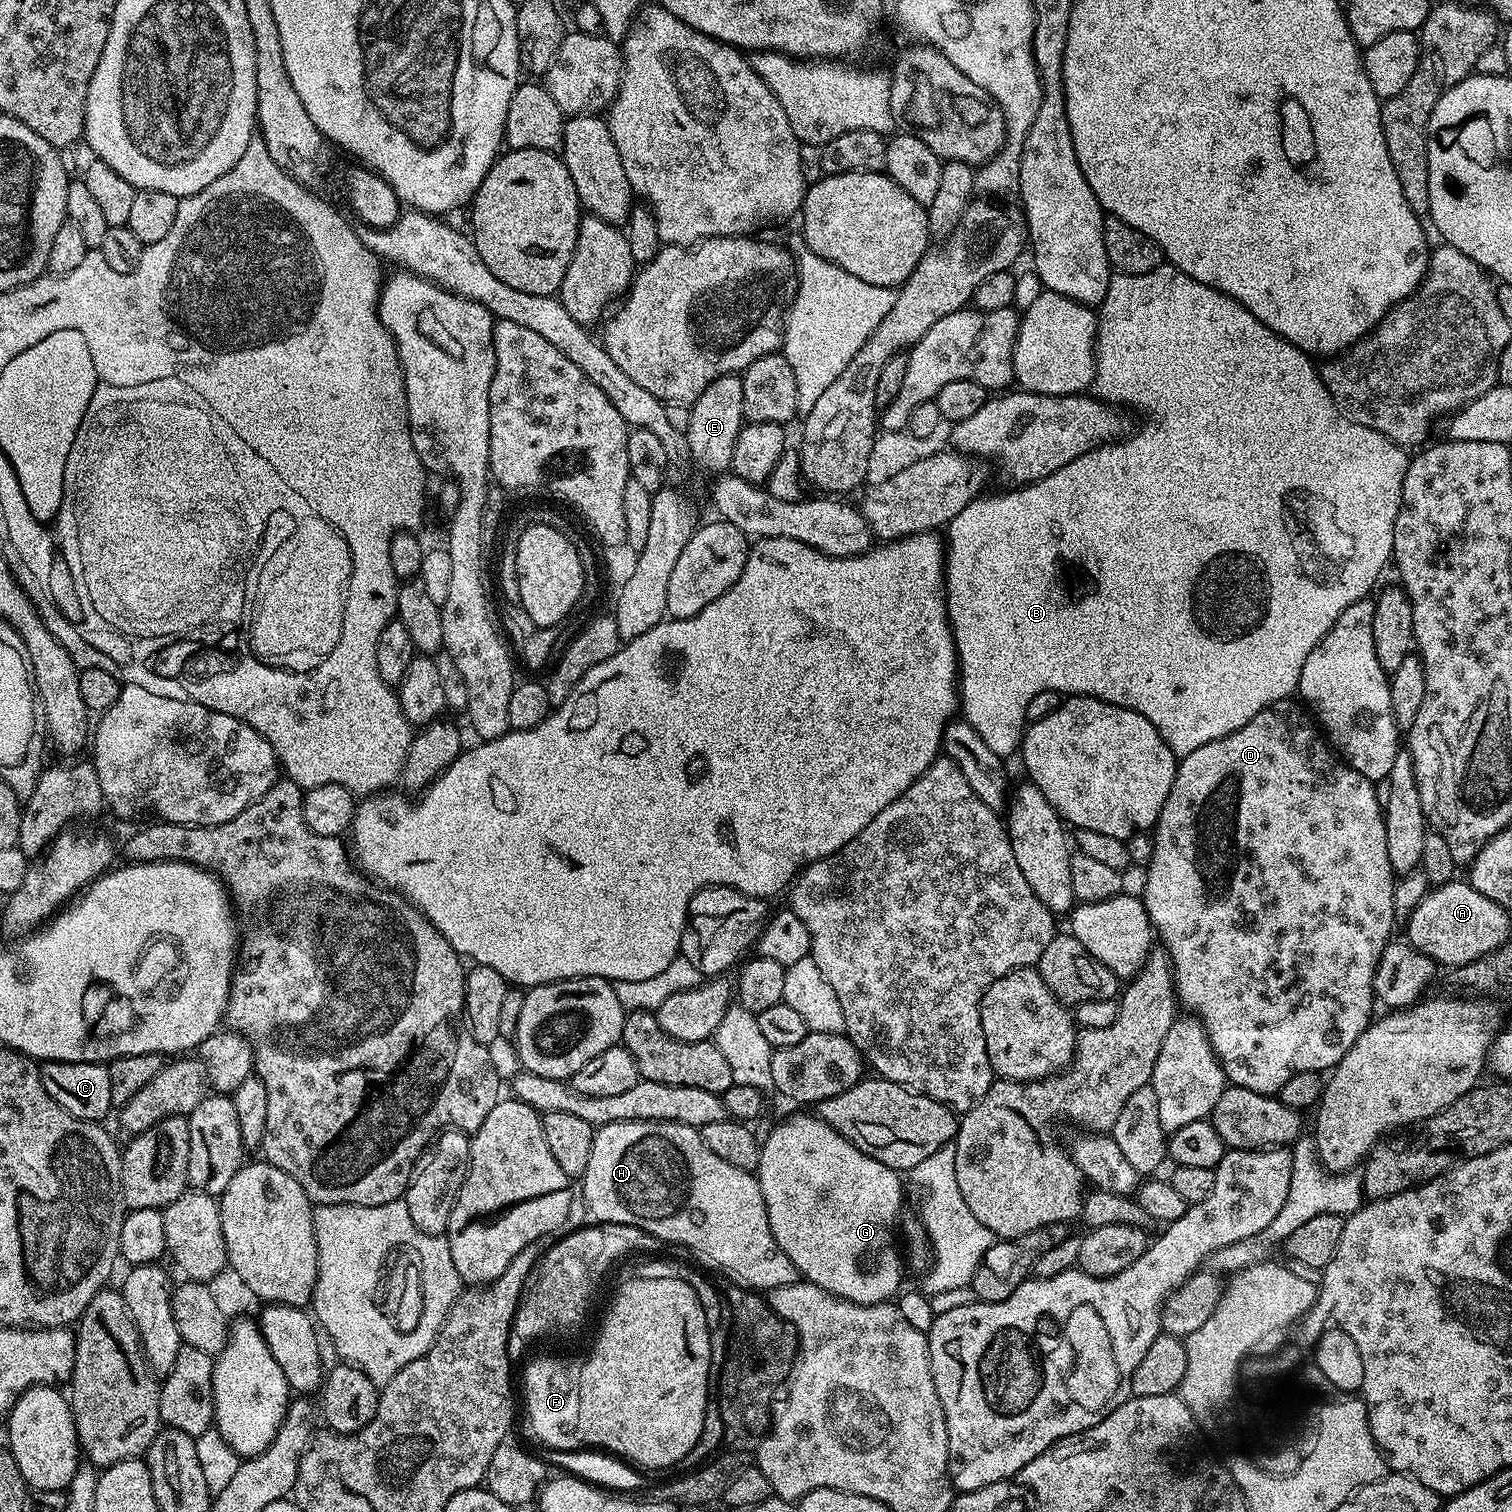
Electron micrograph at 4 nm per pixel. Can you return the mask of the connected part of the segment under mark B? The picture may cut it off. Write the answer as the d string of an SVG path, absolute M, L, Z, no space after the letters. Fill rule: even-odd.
M1167 262L1161 263L1160 267L1150 270L1146 274L1137 276L1113 275L1111 282L1108 283L1108 293L1104 303L1098 308L1098 323L1096 325L1095 339L1096 353L1096 376L1094 381L1094 392L1097 397L1111 402L1117 406L1127 406L1129 409L1137 408L1140 412L1148 415L1149 424L1135 434L1127 438L1103 444L1101 448L1092 448L1086 454L1074 458L1062 470L1054 470L1041 480L1034 480L1030 484L1013 487L1013 492L1000 492L997 496L981 495L979 498L970 502L962 514L958 514L946 525L947 539L950 541L950 547L946 552L946 563L944 566L944 594L948 602L948 620L952 623L952 637L956 643L956 663L958 665L958 708L962 713L963 719L968 721L974 730L978 730L978 738L994 750L1001 758L1008 758L1012 751L1017 751L1018 745L1022 740L1022 733L1026 728L1024 715L1026 706L1034 694L1043 692L1059 692L1068 696L1096 696L1100 700L1106 701L1114 706L1122 706L1126 710L1134 710L1158 730L1162 742L1170 746L1170 750L1175 756L1182 757L1190 754L1190 750L1198 750L1198 746L1206 746L1206 742L1214 742L1231 732L1237 732L1254 714L1266 710L1271 704L1276 704L1280 700L1287 700L1299 689L1300 675L1302 666L1306 666L1306 658L1310 658L1310 650L1322 642L1322 638L1338 622L1338 618L1348 606L1354 606L1354 602L1365 599L1369 595L1368 591L1376 584L1376 579L1380 576L1380 571L1384 567L1389 567L1392 560L1392 547L1394 546L1394 532L1392 531L1392 521L1400 509L1400 499L1402 498L1402 482L1408 469L1409 453L1401 445L1395 444L1390 438L1378 434L1378 430L1370 430L1370 426L1362 426L1357 420L1344 415L1340 407L1332 401L1332 395L1325 384L1317 365L1310 359L1303 348L1295 348L1288 340L1283 340L1276 332L1272 332L1262 322L1254 318L1247 308L1235 300L1228 299L1226 294L1190 278L1182 270L1178 270L1173 264ZM1072 532L1084 532L1080 540L1072 544ZM1056 556L1060 556L1060 580L1056 580ZM1084 572L1092 576L1092 588L1105 600L1096 600L1091 604L1084 600ZM1116 592L1124 592L1124 601L1116 600Z

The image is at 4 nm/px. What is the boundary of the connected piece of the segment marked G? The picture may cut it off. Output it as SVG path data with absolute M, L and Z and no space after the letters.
M812 1114L812 1116L792 1116L789 1120L782 1121L768 1137L763 1137L760 1145L760 1165L754 1172L760 1181L762 1198L766 1202L770 1230L778 1242L782 1254L786 1254L786 1258L790 1258L790 1262L794 1262L794 1266L799 1270L803 1279L814 1286L822 1286L822 1290L835 1296L841 1296L843 1300L850 1300L855 1304L882 1304L891 1301L901 1291L900 1279L903 1278L904 1272L906 1273L906 1268L902 1263L901 1249L898 1247L898 1221L901 1219L900 1207L904 1204L904 1188L900 1185L901 1173L897 1172L895 1168L886 1166L882 1162L878 1162L878 1158L858 1150L858 1146L854 1146L850 1140L842 1138L842 1134L838 1134L838 1130L831 1128L825 1120L820 1119L819 1115Z

